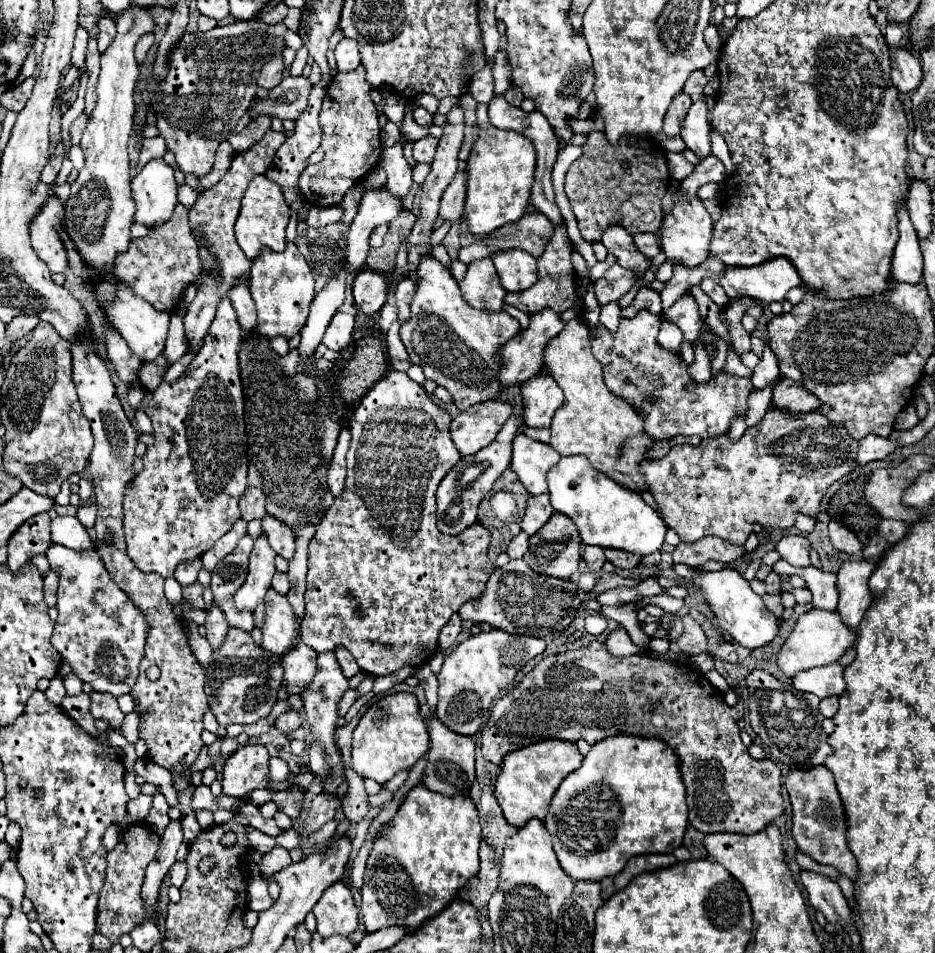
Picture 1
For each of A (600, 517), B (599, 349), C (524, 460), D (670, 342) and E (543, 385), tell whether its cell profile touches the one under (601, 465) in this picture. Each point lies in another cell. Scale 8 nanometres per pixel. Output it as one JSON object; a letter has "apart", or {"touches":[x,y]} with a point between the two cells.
{"A":{"touches":[602,472]},"B":{"touches":[616,394]},"C":{"touches":[555,450]},"D":"apart","E":{"touches":[561,393]}}

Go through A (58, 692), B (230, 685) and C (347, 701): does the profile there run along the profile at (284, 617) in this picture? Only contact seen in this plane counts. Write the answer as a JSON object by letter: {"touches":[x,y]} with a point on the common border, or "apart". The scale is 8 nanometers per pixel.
{"A":"apart","B":{"touches":[270,652]},"C":"apart"}

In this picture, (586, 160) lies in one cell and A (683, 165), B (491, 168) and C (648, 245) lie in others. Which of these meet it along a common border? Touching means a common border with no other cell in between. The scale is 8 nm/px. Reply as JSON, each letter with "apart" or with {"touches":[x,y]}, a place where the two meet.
{"A":{"touches":[667,166]},"B":"apart","C":{"touches":[643,232]}}

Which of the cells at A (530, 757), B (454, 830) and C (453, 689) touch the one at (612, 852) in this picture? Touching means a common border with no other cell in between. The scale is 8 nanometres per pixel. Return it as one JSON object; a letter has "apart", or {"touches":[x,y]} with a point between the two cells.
{"A":{"touches":[558,787]},"B":"apart","C":"apart"}

